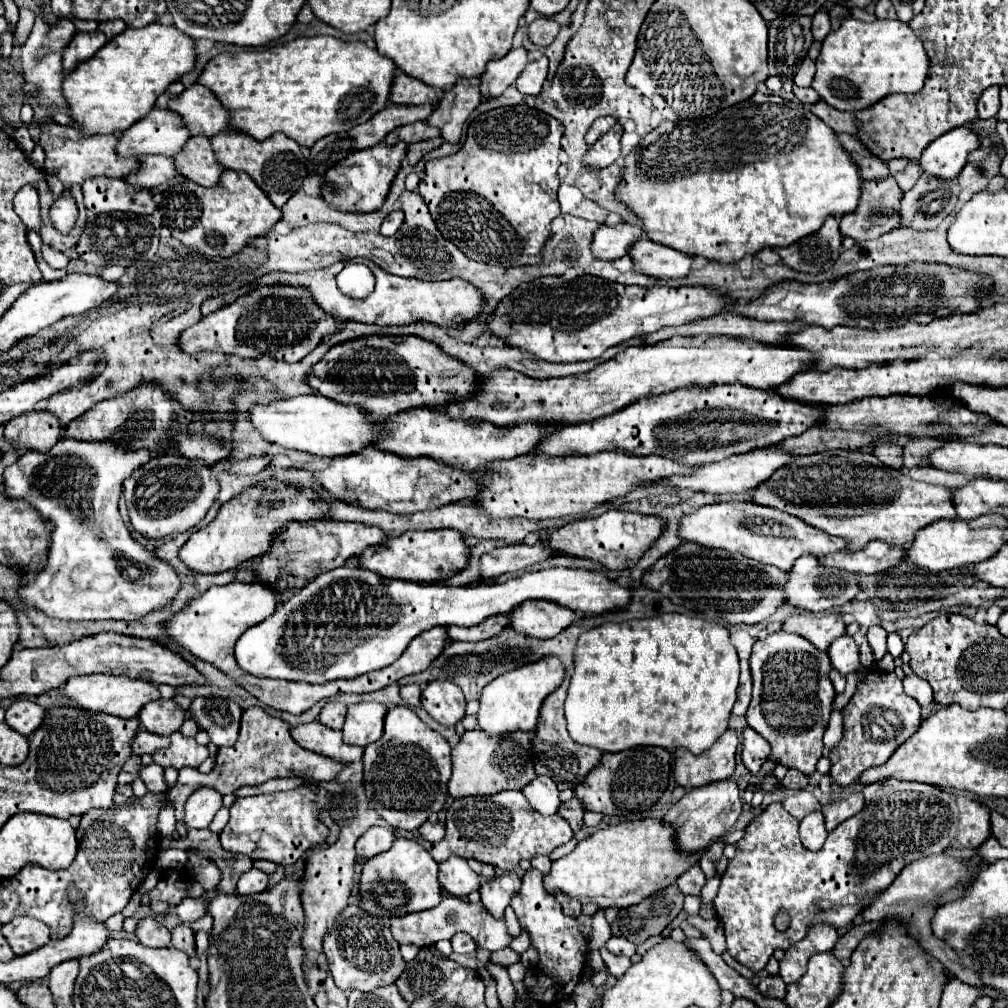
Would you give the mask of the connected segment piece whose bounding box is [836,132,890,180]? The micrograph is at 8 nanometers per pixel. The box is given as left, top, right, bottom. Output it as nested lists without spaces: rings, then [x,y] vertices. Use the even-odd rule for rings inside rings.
[[[844,132],[836,134],[836,136],[838,136],[842,148],[846,148],[852,162],[858,166],[858,174],[862,176],[862,180],[882,180],[890,174],[888,166],[882,160],[878,160],[876,156],[872,156],[870,152],[866,152],[866,148],[860,140],[856,140],[854,136],[846,136]]]

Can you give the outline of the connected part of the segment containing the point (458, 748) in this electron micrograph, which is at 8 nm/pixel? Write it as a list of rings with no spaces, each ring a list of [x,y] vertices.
[[[480,728],[466,730],[460,736],[460,742],[452,748],[452,776],[448,780],[448,794],[452,798],[464,798],[490,796],[500,790],[522,790],[536,776],[530,740],[532,732],[486,736]]]

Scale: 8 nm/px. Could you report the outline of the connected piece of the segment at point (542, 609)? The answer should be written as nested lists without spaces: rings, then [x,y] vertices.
[[[528,600],[510,616],[510,626],[516,632],[534,638],[554,638],[576,620],[576,612],[550,600]]]

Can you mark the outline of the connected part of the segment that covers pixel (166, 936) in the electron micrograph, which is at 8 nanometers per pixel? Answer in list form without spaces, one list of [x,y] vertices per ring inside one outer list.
[[[154,918],[140,920],[134,934],[136,934],[138,942],[144,944],[144,946],[150,946],[150,948],[166,948],[166,946],[170,946],[170,930],[164,928]]]

